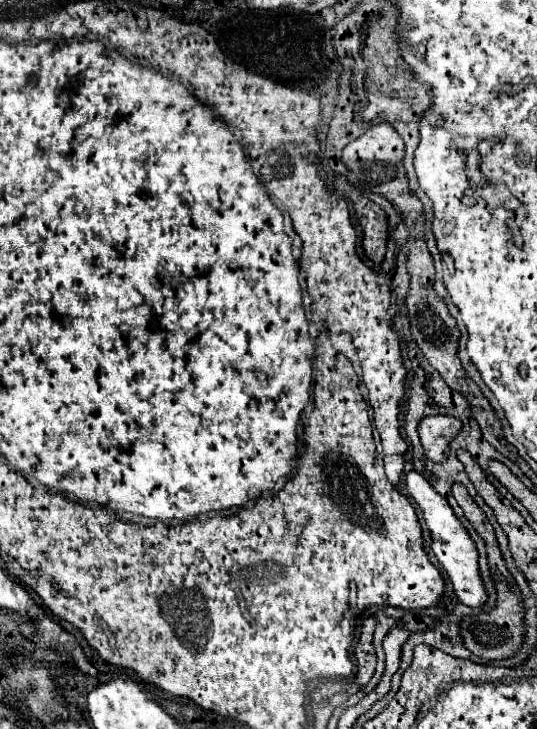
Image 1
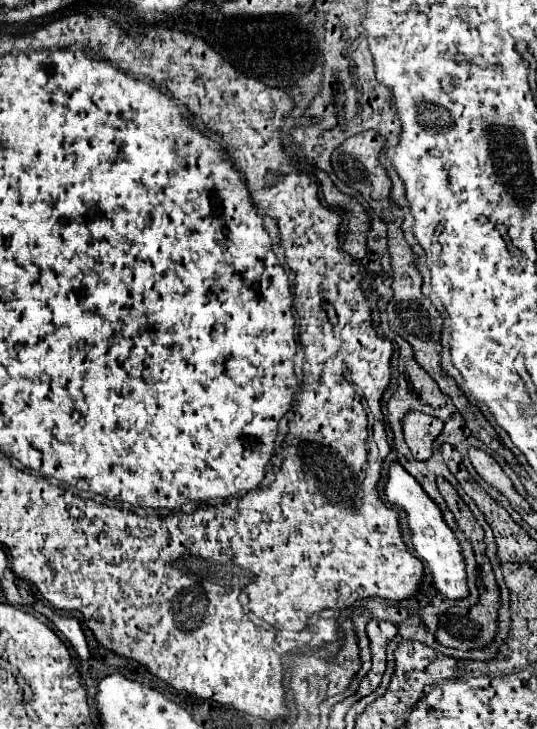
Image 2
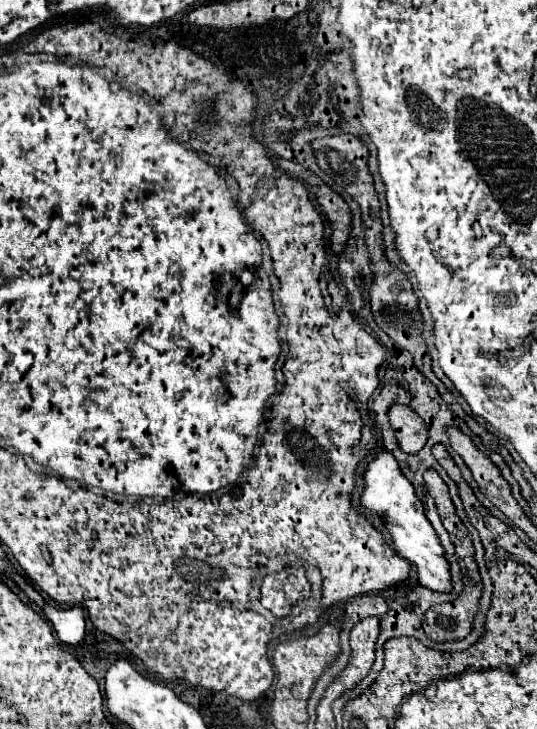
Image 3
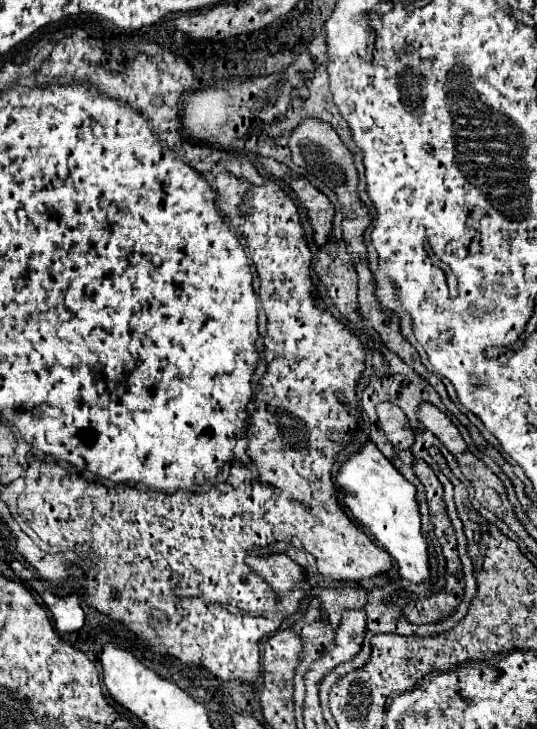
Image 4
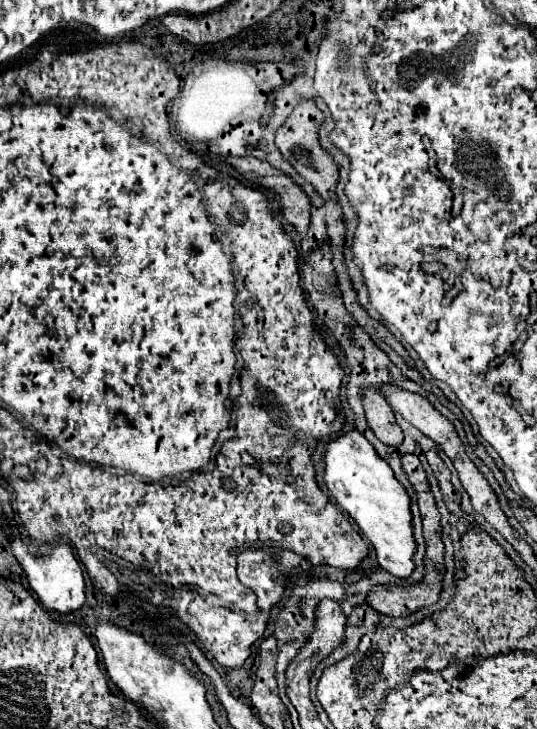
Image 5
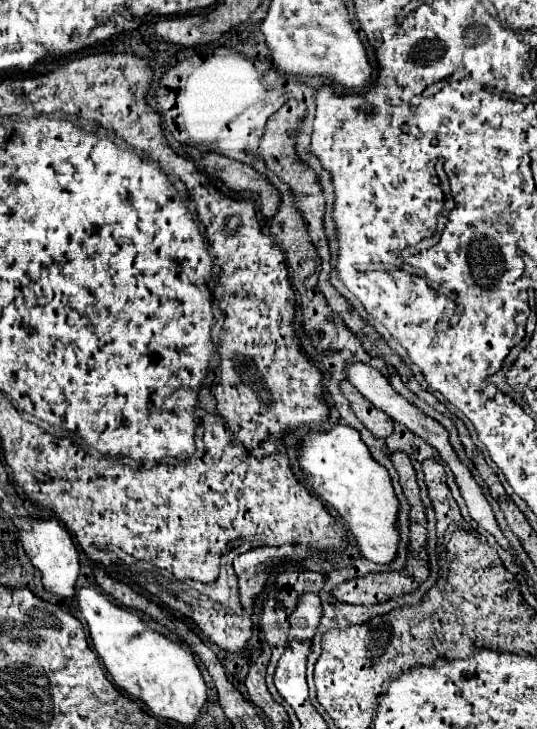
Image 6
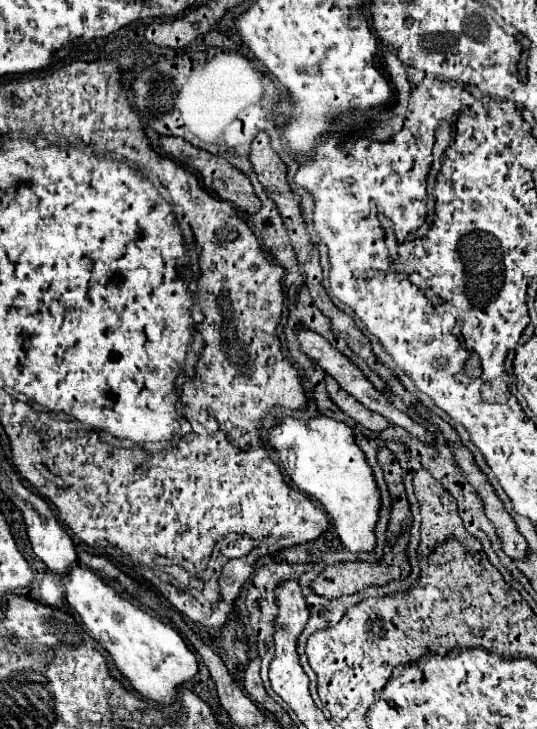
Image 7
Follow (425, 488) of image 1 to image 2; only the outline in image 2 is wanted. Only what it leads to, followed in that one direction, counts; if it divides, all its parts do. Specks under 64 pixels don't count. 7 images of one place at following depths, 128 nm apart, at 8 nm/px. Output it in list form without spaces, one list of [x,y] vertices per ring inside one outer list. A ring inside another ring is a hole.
[[[392,462],[388,468],[388,474],[384,476],[384,496],[390,506],[394,506],[396,510],[400,510],[406,516],[406,524],[412,534],[414,552],[428,566],[428,570],[432,574],[432,586],[440,594],[444,594],[446,598],[452,598],[452,600],[468,596],[464,560],[460,554],[458,540],[454,538],[452,530],[446,526],[438,506],[426,496],[422,486],[398,462]]]

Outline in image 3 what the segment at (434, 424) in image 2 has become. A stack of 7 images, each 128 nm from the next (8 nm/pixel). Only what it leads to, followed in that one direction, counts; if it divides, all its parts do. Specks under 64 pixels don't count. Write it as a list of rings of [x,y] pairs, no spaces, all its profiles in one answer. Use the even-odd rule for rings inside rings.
[[[394,404],[388,410],[388,420],[390,420],[390,426],[396,434],[400,448],[406,454],[416,454],[426,444],[426,438],[428,438],[426,426],[418,418],[418,414],[414,414],[408,406]]]

